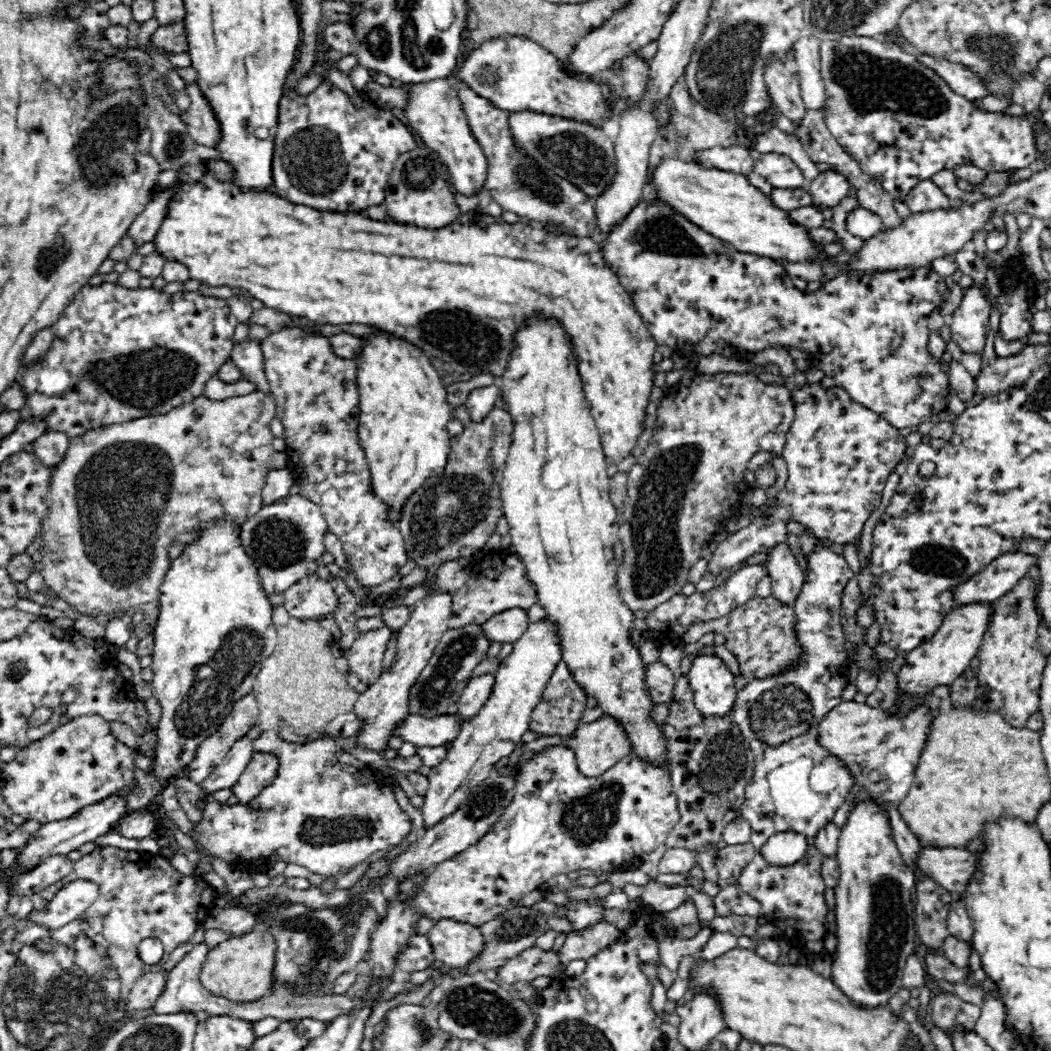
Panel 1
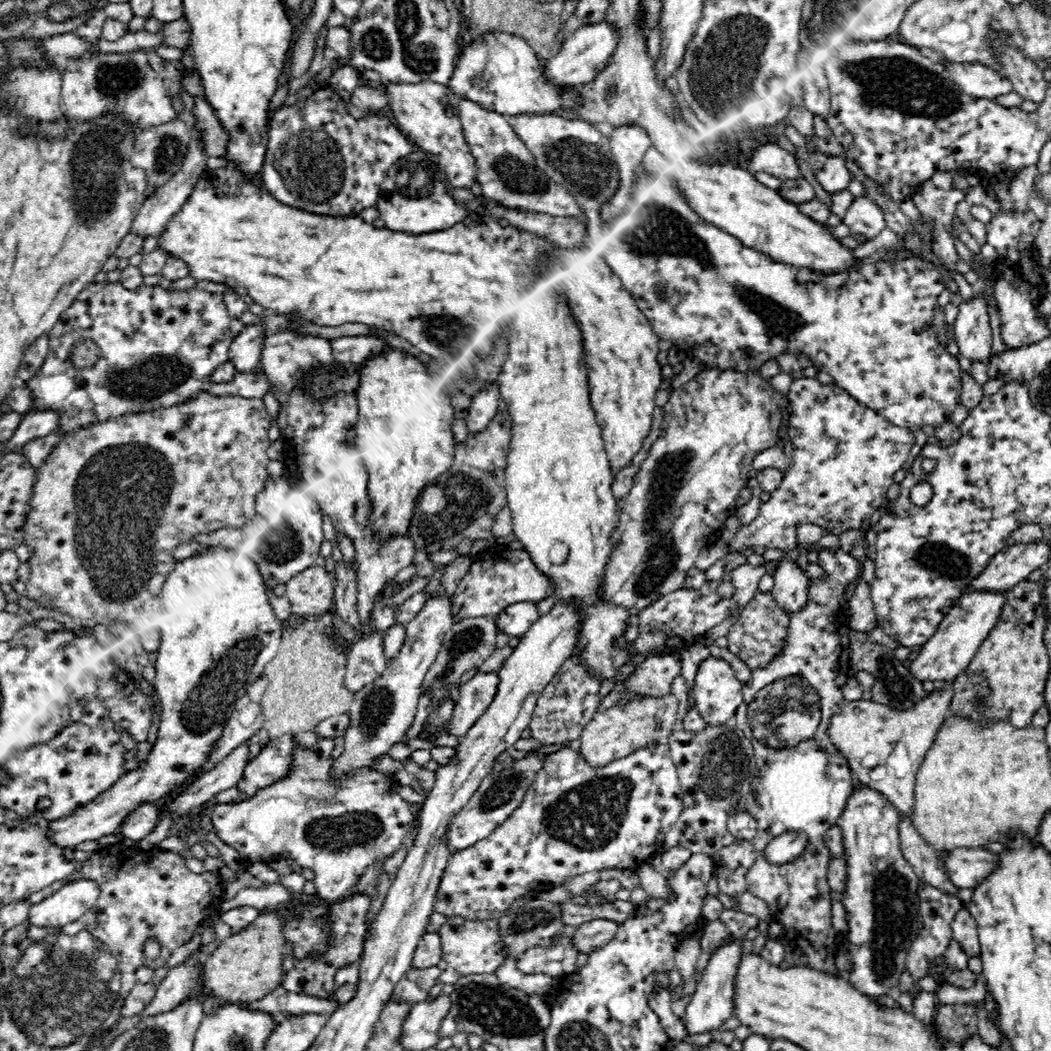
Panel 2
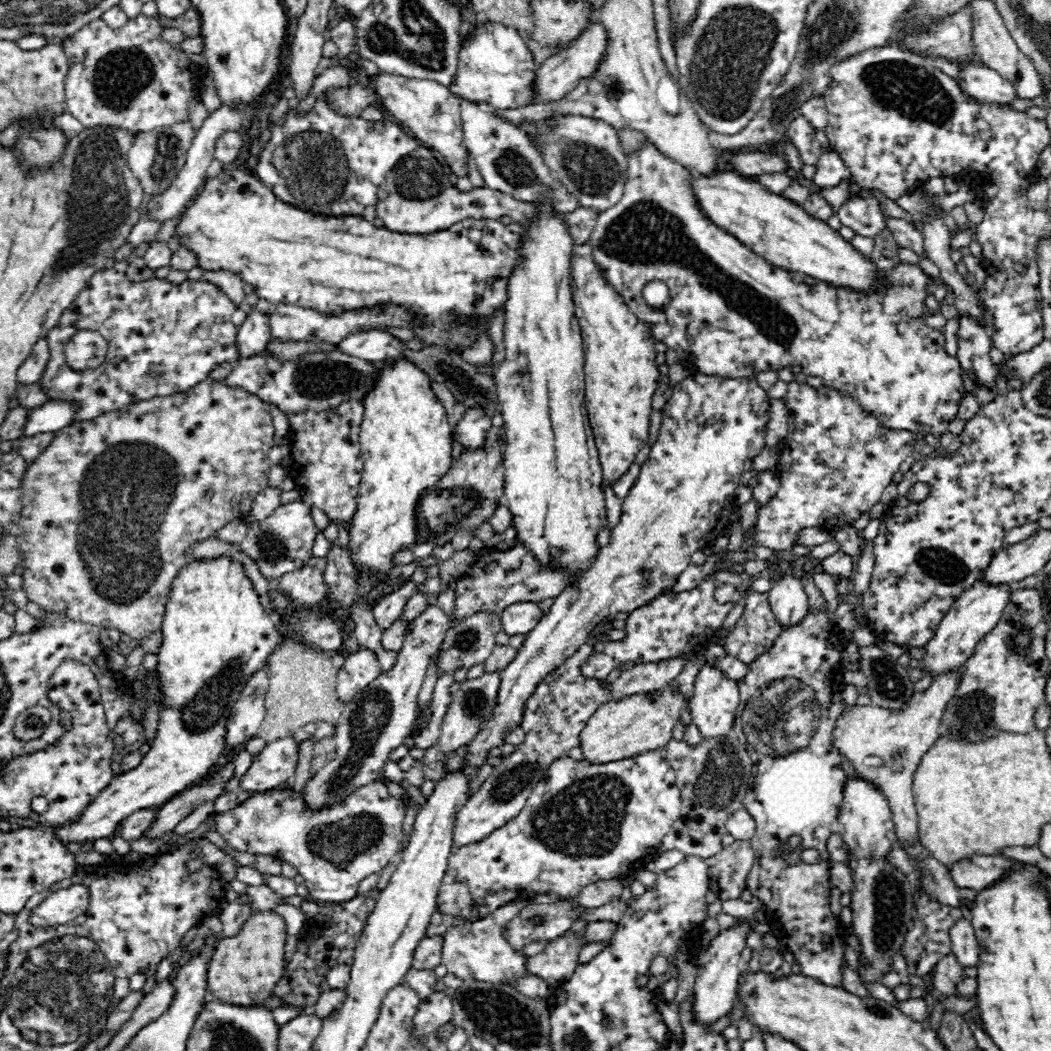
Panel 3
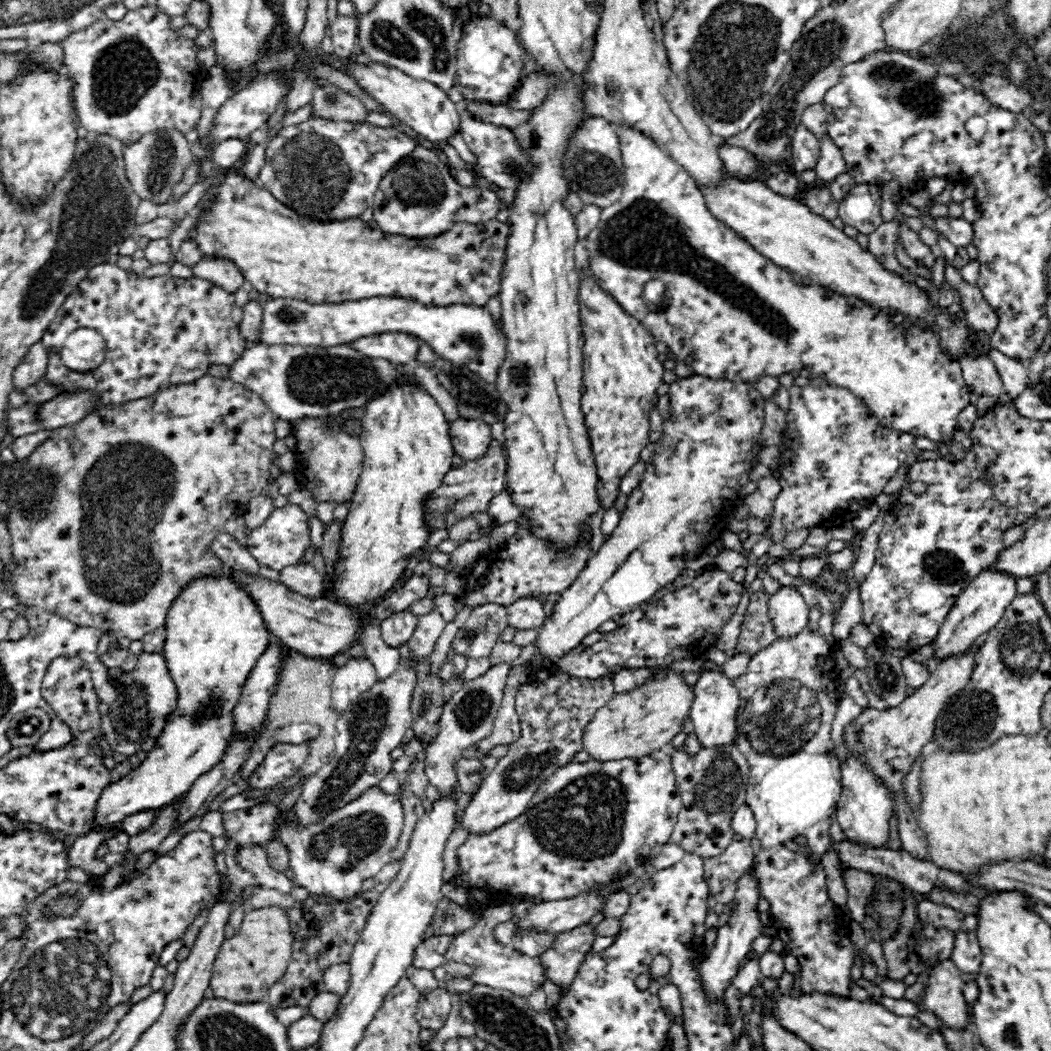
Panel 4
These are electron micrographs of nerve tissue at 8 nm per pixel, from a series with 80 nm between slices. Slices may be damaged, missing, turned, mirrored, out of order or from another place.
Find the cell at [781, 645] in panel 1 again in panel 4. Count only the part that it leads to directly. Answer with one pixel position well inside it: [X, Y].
[757, 632]

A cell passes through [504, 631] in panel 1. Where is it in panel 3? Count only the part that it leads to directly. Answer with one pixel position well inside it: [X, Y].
[519, 619]

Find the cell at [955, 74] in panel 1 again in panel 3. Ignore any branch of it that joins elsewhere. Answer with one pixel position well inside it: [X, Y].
[984, 84]

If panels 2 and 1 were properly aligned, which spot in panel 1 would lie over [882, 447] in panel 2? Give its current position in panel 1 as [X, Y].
[879, 450]

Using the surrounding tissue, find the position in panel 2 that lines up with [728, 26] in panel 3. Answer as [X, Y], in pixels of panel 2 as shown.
[725, 29]

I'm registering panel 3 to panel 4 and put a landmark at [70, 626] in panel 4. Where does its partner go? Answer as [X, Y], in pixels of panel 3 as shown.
[70, 626]

